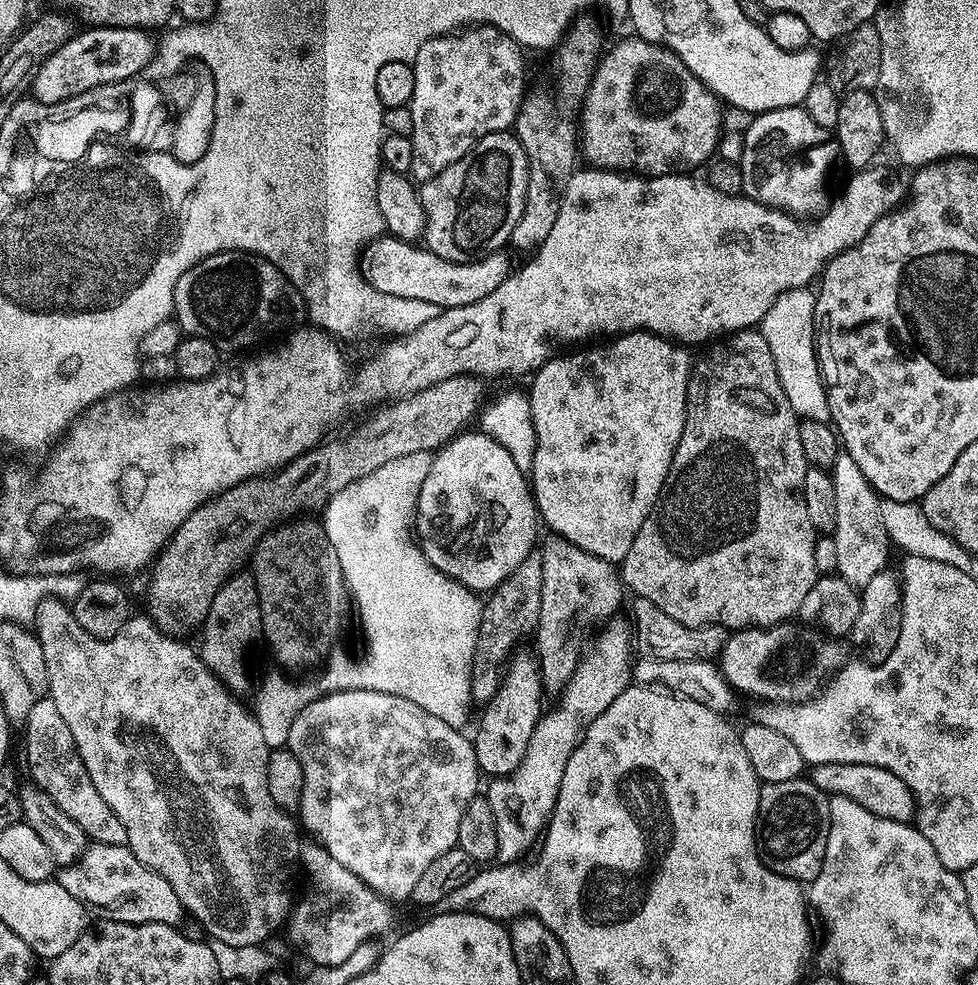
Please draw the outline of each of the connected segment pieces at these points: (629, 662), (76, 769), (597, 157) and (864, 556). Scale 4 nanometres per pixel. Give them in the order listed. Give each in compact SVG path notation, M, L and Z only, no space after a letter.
M612 618L603 625L604 629L596 636L596 641L581 655L579 663L569 677L567 684L560 689L556 705L552 709L545 711L540 717L540 721L534 726L534 734L530 734L530 746L526 746L526 754L522 754L522 762L513 772L507 776L497 776L489 779L486 784L486 799L490 802L490 810L496 808L494 822L500 820L498 829L498 850L496 860L500 864L515 864L528 851L537 847L538 841L543 837L548 820L552 817L554 806L558 802L558 790L562 786L562 774L566 774L566 762L570 762L570 754L574 754L576 747L580 745L580 740L584 736L585 730L592 725L594 718L618 698L630 686L632 680L632 666L634 663L634 632L624 620Z
M51 698L34 702L34 710L30 710L24 730L24 748L28 751L28 768L32 771L31 783L50 794L62 814L69 816L89 841L127 845L126 826L118 822L118 814L106 806L102 794L98 794L94 782L90 782L90 774L76 749L74 734L70 734L70 726L62 722L62 713Z
M631 38L632 40L620 40L612 49L600 57L599 64L596 65L596 72L592 75L592 81L588 87L588 93L584 96L584 102L580 105L578 113L578 148L588 159L587 163L591 167L601 169L606 172L623 172L625 174L635 174L637 176L670 176L673 174L688 174L701 164L707 165L713 159L717 151L720 137L722 135L722 125L725 113L722 111L722 101L715 92L707 87L692 71L678 58L676 53L670 48L665 48L663 44L651 44L648 40Z
M841 450L832 469L834 495L838 509L835 538L838 546L838 566L836 572L857 590L863 590L874 578L874 574L885 571L890 541L886 526L882 526L881 497L872 483L858 470L858 462L850 454Z

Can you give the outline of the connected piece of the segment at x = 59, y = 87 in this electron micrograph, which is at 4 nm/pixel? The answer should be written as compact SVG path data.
M88 26L80 31L73 34L58 50L54 50L54 54L46 58L46 62L42 62L30 89L35 103L57 104L74 98L78 94L86 94L86 90L94 90L103 84L117 84L120 80L128 80L134 74L141 72L154 55L154 40L148 37L151 35L143 28L93 28Z

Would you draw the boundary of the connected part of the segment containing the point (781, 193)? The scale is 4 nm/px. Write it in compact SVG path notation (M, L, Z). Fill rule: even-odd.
M797 106L794 108L776 108L772 112L759 113L747 125L744 132L744 149L738 161L740 169L742 170L742 182L744 183L743 195L747 196L749 200L756 200L760 204L765 204L767 208L778 208L782 212L787 212L797 218L816 218L821 215L829 207L830 197L824 193L824 183L828 180L828 167L831 166L835 160L841 155L840 145L835 139L830 138L829 129L818 126L818 122L814 122L814 118L810 118L810 114L806 114L803 107Z

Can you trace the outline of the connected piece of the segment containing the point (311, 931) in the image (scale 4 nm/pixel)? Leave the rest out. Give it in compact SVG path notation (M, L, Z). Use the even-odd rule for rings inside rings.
M318 842L301 843L299 863L304 864L308 875L308 885L304 888L304 897L295 901L286 924L286 936L293 949L301 948L313 961L313 965L336 966L345 958L350 958L362 942L380 935L388 928L389 901L377 895L372 888L350 874L342 862L330 858L330 854Z

